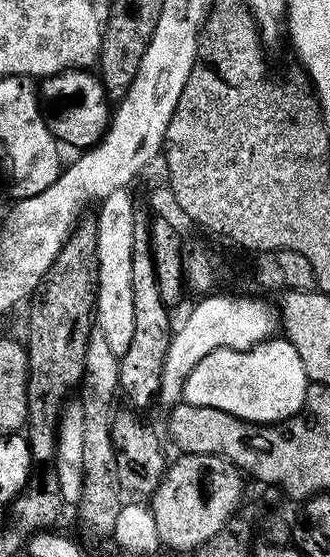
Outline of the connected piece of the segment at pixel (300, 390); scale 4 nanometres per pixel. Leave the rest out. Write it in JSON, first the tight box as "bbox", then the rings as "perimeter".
{"bbox":[182,339,307,425],"perimeter":[[[269,339],[250,349],[212,351],[188,374],[182,396],[187,405],[216,407],[252,425],[276,425],[301,411],[307,388],[304,363],[296,347],[285,339]]]}

